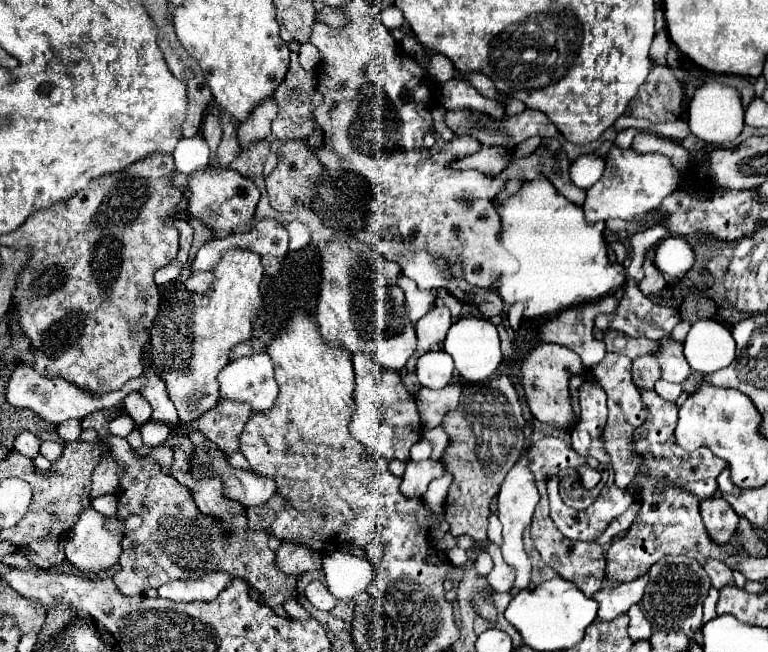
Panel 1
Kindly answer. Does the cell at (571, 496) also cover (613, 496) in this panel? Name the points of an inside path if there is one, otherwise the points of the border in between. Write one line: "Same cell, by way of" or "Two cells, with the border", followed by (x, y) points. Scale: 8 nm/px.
Two cells, with the border (561, 480), (559, 483), (559, 495), (561, 495), (563, 503), (578, 510), (587, 509), (597, 499), (603, 491), (603, 483)

